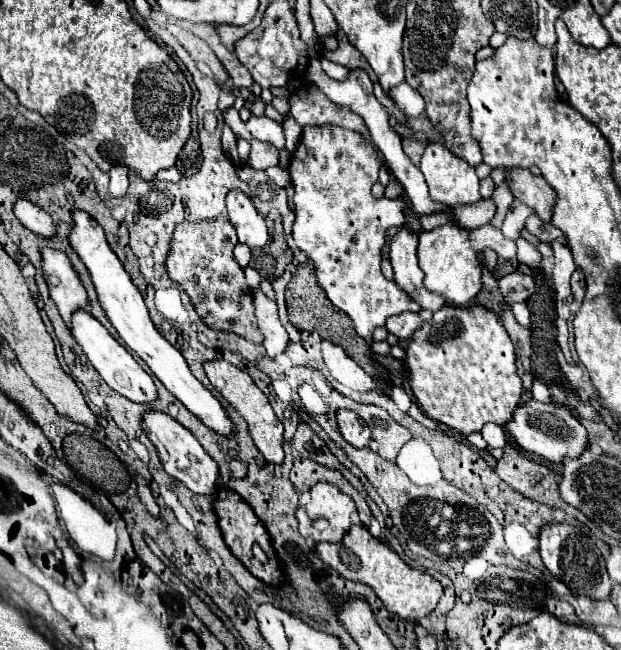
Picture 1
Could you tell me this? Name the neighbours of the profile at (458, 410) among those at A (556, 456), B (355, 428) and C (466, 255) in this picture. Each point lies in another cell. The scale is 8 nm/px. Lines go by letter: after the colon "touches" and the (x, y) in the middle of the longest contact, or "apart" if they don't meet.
A: touches (511, 417)
B: apart
C: touches (457, 306)

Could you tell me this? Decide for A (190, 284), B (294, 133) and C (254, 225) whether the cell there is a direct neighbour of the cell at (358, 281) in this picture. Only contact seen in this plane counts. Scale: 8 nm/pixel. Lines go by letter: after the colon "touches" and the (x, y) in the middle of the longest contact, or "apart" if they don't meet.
A: apart
B: touches (299, 141)
C: apart

